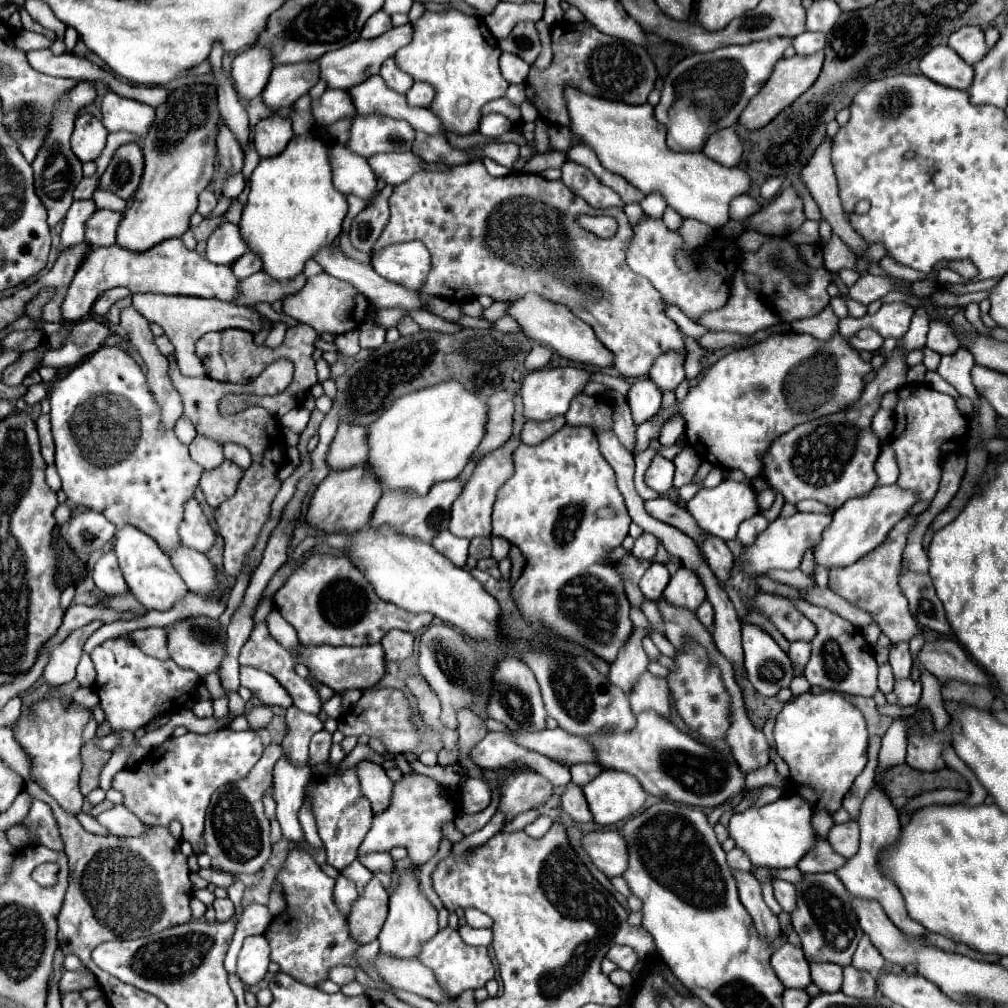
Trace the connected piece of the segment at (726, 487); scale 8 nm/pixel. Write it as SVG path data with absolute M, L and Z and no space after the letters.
M724 480L716 488L710 488L710 490L702 488L686 504L686 508L694 516L696 524L702 530L706 530L706 532L710 532L710 534L714 534L714 536L718 536L718 538L722 538L726 542L736 538L736 532L738 532L738 526L740 526L742 520L746 520L746 518L750 518L750 516L760 512L760 506L758 506L758 500L756 500L756 490L752 488L752 484L734 482L734 480Z

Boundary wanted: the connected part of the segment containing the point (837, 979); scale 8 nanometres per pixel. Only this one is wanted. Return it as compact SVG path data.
M810 962L810 972L814 984L822 992L838 992L842 982L842 966L828 962Z

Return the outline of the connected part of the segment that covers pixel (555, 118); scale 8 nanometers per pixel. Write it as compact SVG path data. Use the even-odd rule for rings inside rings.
M562 20L552 26L552 52L554 60L546 70L530 70L526 82L528 100L536 106L538 114L548 124L570 126L570 116L566 108L566 90L576 88L588 96L604 98L612 102L626 104L646 104L648 94L654 90L658 72L650 52L644 46L634 46L620 38L608 36L590 22L568 22Z

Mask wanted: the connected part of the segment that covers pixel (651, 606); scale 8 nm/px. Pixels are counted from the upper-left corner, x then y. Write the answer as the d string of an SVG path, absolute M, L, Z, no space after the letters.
M644 600L644 606L642 606L642 612L644 612L644 616L650 620L650 624L652 624L652 628L654 630L658 630L658 632L664 632L662 630L662 614L660 614L660 610L658 610L658 604L656 602L652 602L652 600Z

